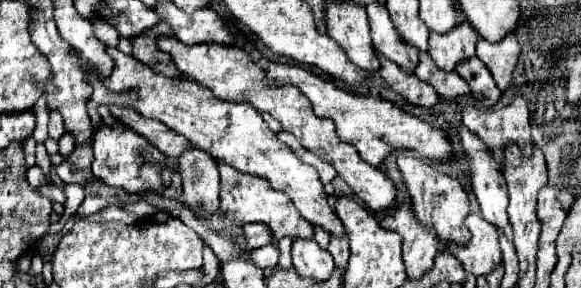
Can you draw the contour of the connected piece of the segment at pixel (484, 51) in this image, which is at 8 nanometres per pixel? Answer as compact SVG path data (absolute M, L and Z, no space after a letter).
M509 33L505 39L497 43L489 43L487 39L477 39L477 57L485 63L485 67L491 71L497 87L501 91L507 89L511 83L511 73L517 65L519 45L513 33Z

